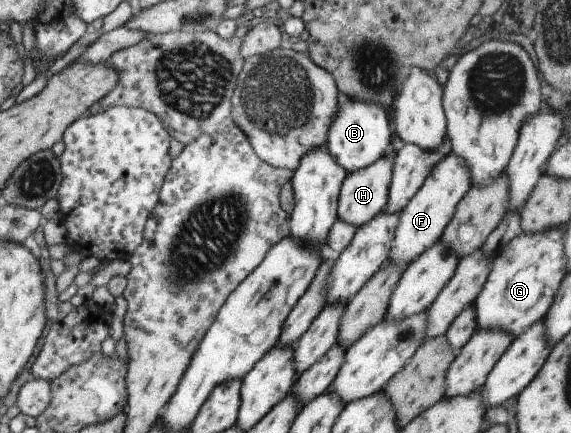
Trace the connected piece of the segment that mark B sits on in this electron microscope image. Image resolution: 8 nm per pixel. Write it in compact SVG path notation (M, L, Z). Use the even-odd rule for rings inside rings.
M341 93L338 94L336 112L324 143L327 151L347 174L377 161L386 152L385 147L392 148L396 144L388 113L381 104L349 98Z

